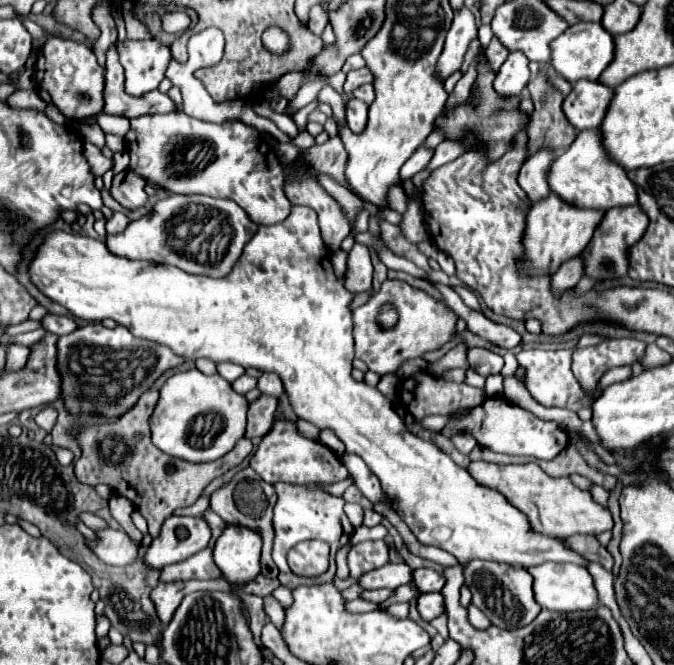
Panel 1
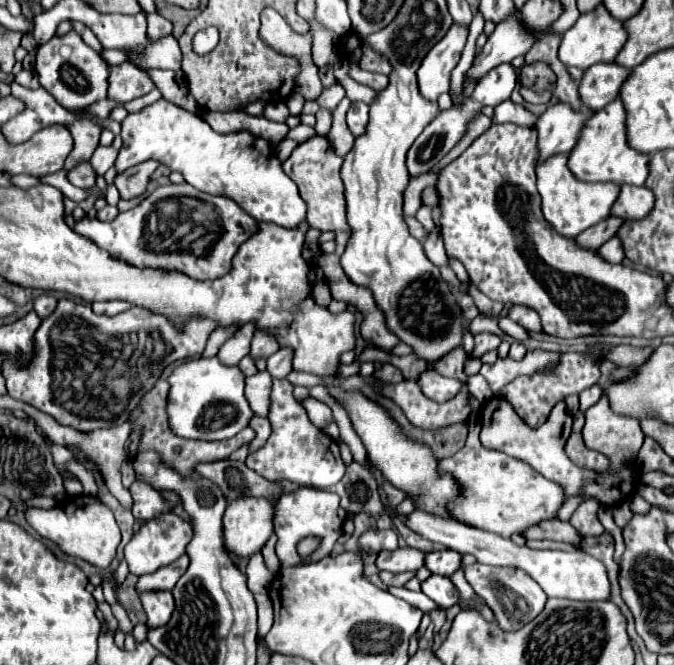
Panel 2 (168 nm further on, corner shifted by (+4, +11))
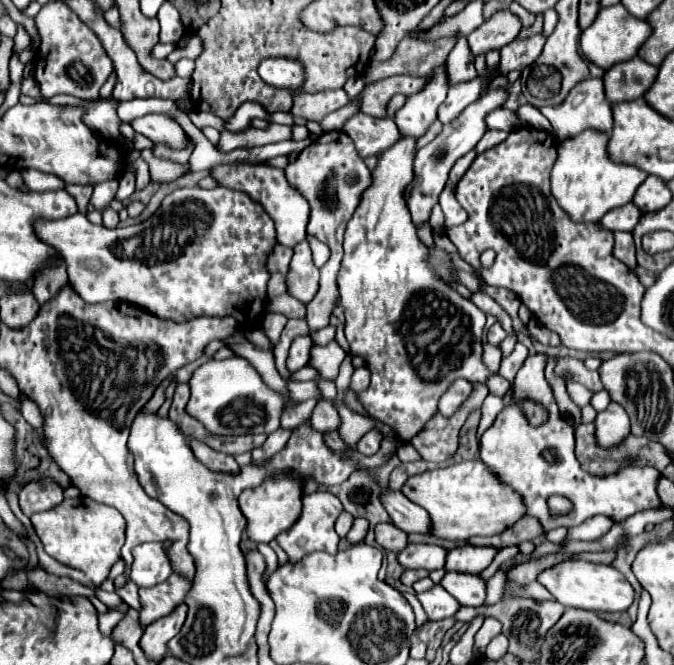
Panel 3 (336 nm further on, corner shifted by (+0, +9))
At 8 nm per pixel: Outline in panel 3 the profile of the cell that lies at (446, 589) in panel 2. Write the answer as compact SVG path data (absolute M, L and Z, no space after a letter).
M447 572L441 586L463 606L481 606L485 602L485 580L479 574Z

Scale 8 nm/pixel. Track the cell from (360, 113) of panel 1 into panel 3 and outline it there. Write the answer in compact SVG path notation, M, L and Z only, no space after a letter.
M363 112L347 120L343 126L343 132L347 132L353 138L361 158L379 156L385 148L393 146L393 142L399 140L399 130L391 118L379 120Z

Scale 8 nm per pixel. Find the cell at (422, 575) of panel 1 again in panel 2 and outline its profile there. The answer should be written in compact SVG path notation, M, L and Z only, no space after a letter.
M453 550L429 552L425 556L425 566L431 570L431 574L451 576L461 566L461 554L459 552L453 552Z

